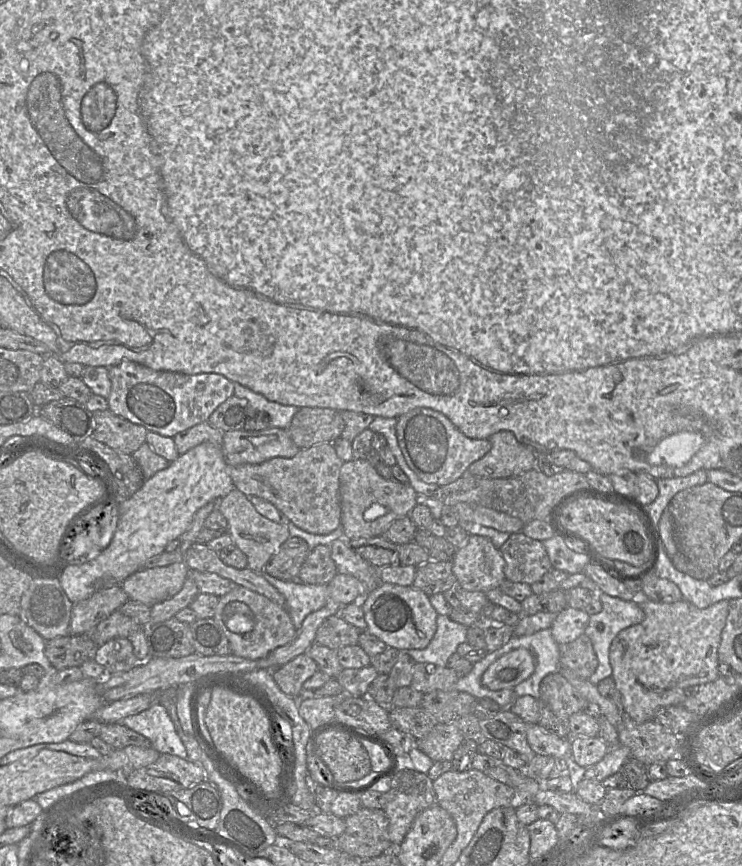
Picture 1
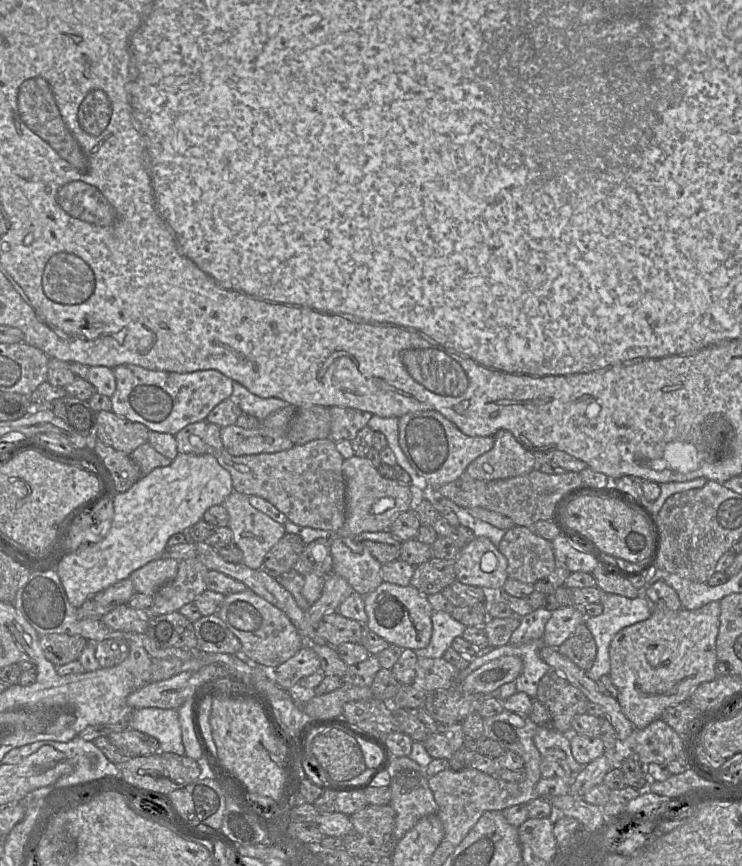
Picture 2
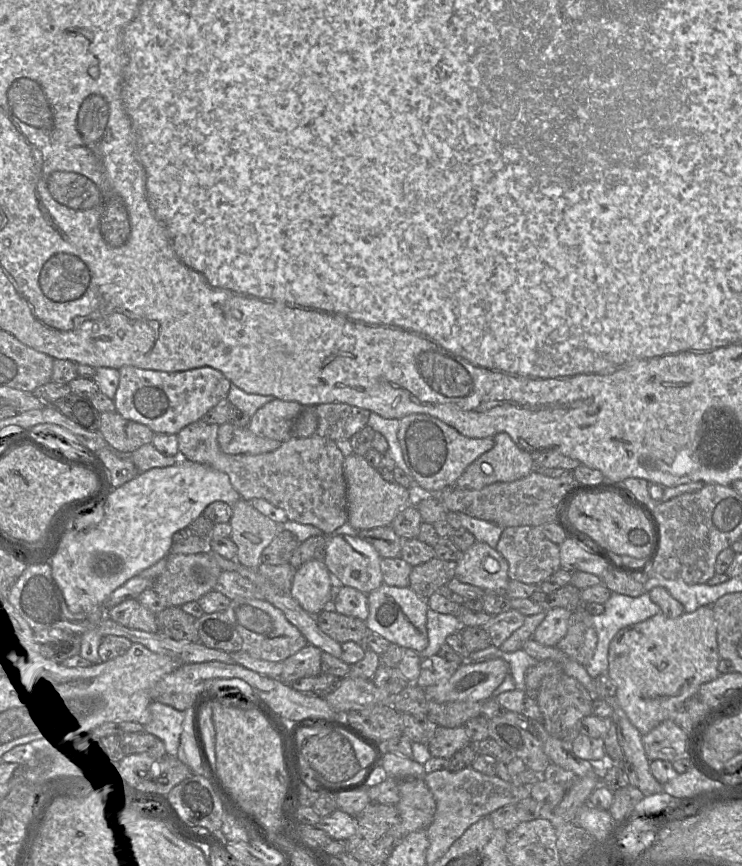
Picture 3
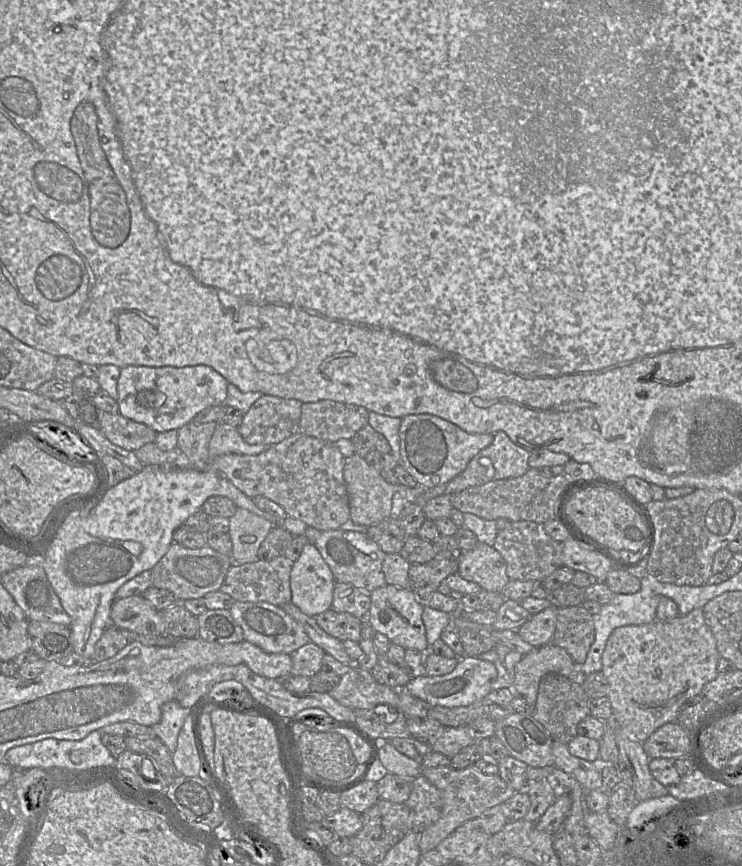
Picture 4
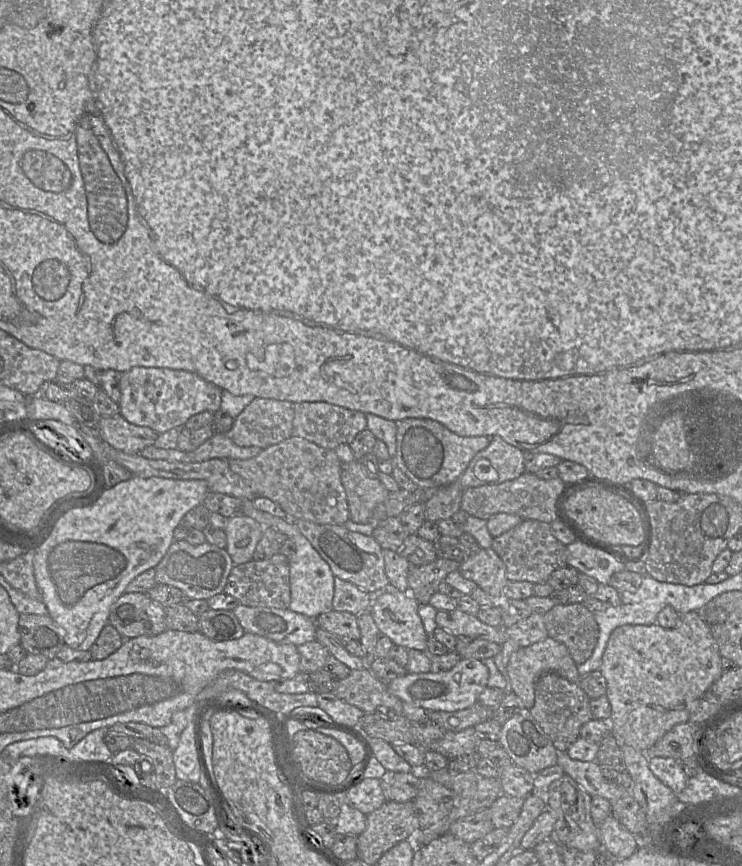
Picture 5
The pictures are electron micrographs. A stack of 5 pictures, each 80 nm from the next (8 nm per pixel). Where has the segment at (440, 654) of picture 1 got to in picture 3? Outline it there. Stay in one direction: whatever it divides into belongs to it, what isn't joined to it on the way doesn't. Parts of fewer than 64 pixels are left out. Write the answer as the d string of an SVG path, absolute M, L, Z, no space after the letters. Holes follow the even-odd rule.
M428 608L426 627L428 646L419 653L421 658L437 655L446 638L459 632L463 626L455 615L440 614Z

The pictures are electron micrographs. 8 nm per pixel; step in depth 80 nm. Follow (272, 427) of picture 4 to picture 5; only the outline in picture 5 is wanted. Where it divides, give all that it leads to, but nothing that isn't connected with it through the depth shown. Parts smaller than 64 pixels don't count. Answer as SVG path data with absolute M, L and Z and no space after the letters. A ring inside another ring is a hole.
M255 397L234 419L226 435L240 447L264 449L293 435L294 404Z

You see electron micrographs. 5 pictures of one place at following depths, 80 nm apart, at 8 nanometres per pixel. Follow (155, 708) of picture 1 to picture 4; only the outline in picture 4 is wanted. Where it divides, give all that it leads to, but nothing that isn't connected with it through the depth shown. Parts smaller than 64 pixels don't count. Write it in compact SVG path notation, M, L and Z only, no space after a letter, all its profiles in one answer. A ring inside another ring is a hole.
M172 700L163 704L161 719L152 726L156 736L166 745L171 754L176 750L178 735L188 716L189 709Z

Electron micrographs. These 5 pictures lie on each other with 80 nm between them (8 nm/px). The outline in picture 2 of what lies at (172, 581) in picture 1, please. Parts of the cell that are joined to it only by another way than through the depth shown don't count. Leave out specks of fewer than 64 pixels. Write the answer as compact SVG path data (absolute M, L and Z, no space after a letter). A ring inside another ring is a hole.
M158 559L135 570L128 577L136 593L153 596L166 583L172 581L178 570L179 561L175 559Z

